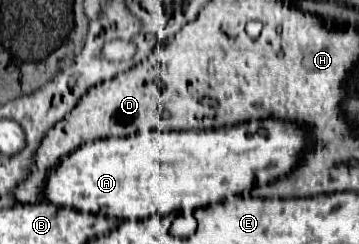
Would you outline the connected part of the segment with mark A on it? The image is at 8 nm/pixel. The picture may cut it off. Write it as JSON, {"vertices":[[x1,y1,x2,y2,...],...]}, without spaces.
{"vertices":[[279,118,251,120,219,130,153,130,127,138,107,138,85,144,63,158,47,178,45,198,55,206,71,206,119,220,193,212,271,184,275,178,285,178,291,166,299,166,303,146,307,146,307,130,279,122]]}

